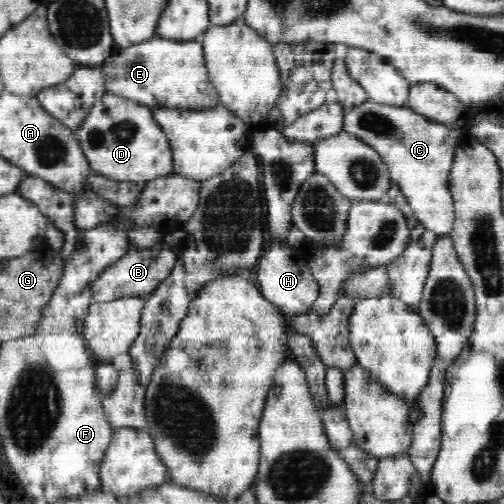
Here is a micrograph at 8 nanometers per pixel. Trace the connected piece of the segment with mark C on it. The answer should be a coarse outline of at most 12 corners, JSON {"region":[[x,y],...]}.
{"region":[[374,101],[343,129],[379,152],[425,229],[452,232],[465,129]]}

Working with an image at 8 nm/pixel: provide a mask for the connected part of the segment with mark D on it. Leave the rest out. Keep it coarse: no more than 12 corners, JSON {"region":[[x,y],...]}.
{"region":[[106,93],[75,133],[98,175],[173,173],[152,109]]}

